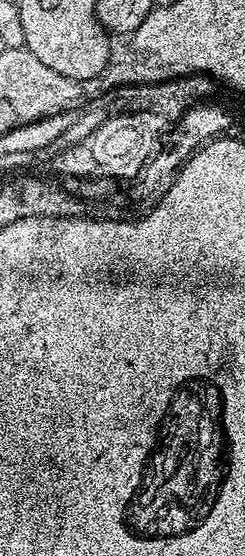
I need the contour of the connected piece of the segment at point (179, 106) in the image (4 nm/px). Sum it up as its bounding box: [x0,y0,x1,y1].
[50,73,214,156]

